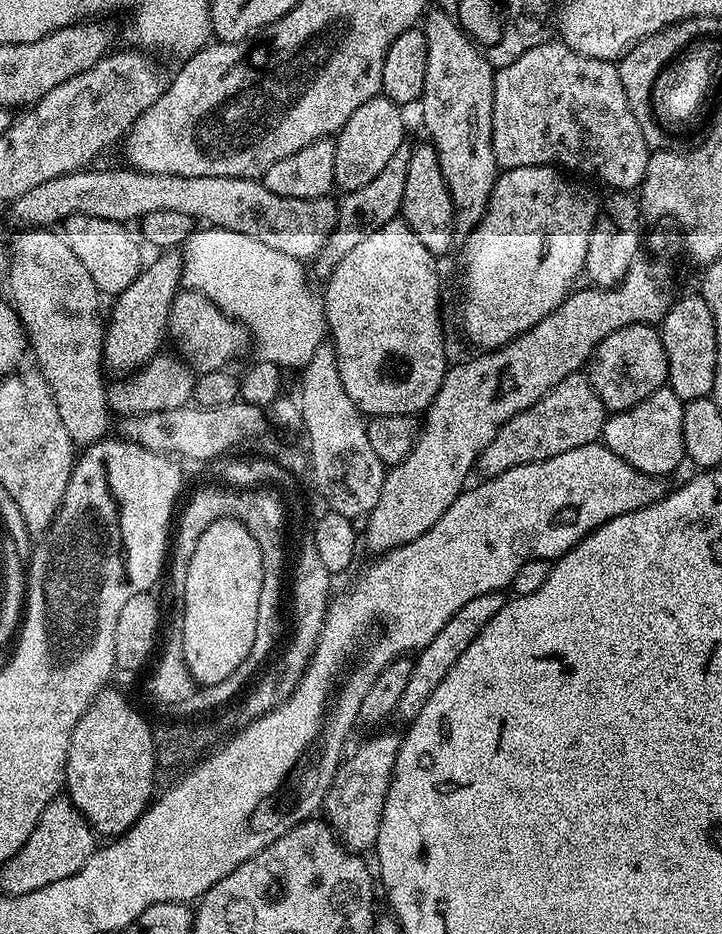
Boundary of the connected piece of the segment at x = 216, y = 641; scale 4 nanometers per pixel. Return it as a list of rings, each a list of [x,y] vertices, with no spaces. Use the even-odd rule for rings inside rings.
[[[223,516],[202,530],[198,546],[194,546],[194,554],[186,570],[182,601],[182,623],[190,629],[188,644],[191,646],[193,660],[202,673],[202,679],[220,680],[227,672],[232,672],[234,664],[245,653],[250,638],[254,636],[255,609],[262,594],[263,577],[262,550],[242,520],[237,520],[234,516]]]

